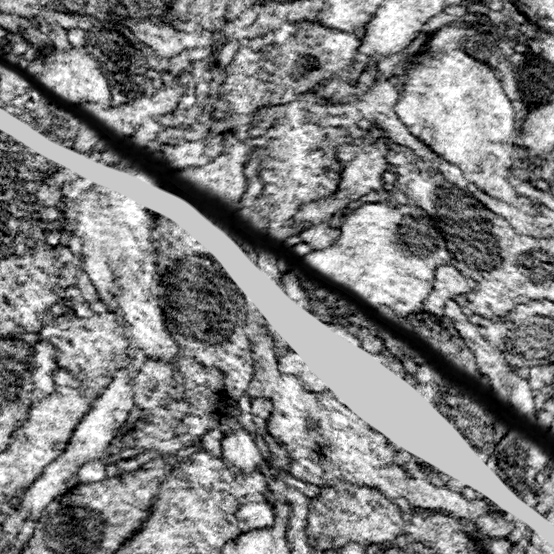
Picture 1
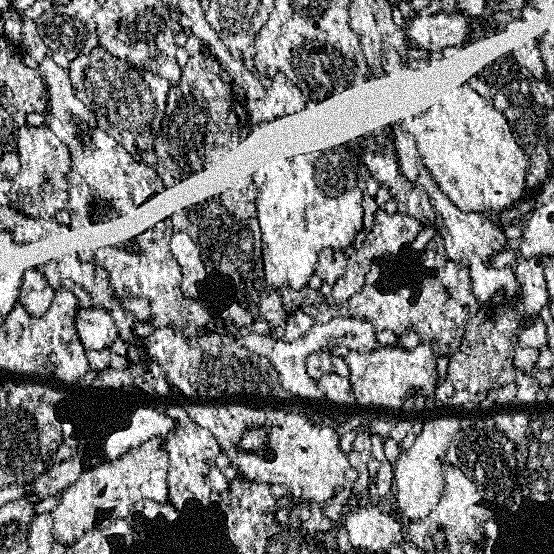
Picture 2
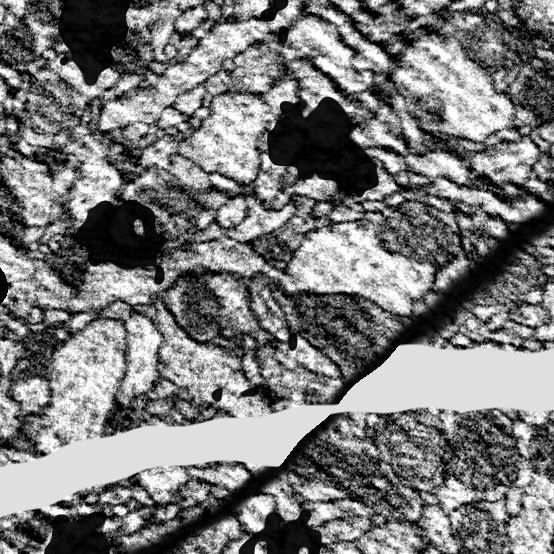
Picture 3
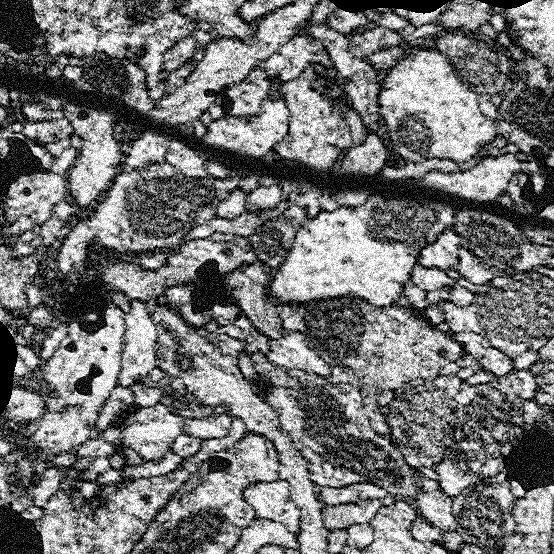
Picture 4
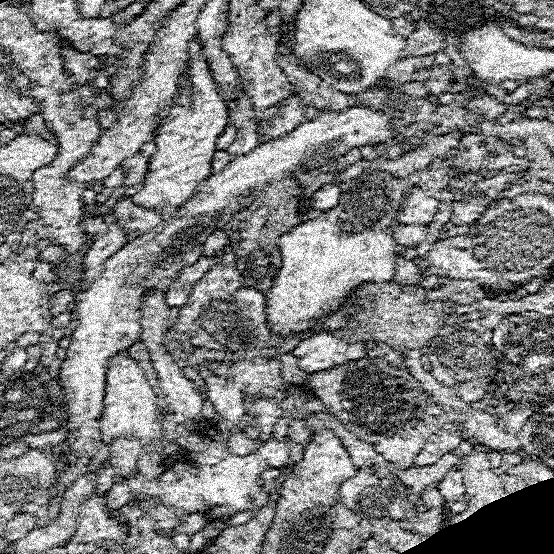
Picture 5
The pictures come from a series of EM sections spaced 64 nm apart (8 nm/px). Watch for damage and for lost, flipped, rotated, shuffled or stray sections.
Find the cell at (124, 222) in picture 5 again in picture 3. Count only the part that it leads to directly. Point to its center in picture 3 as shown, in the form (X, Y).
(190, 175)

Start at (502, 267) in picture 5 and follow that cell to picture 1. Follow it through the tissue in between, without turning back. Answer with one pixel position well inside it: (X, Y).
(539, 332)

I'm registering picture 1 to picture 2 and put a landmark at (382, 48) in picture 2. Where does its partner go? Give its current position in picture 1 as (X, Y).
(503, 195)

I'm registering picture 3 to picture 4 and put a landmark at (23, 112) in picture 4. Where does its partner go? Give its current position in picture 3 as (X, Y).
(22, 141)

